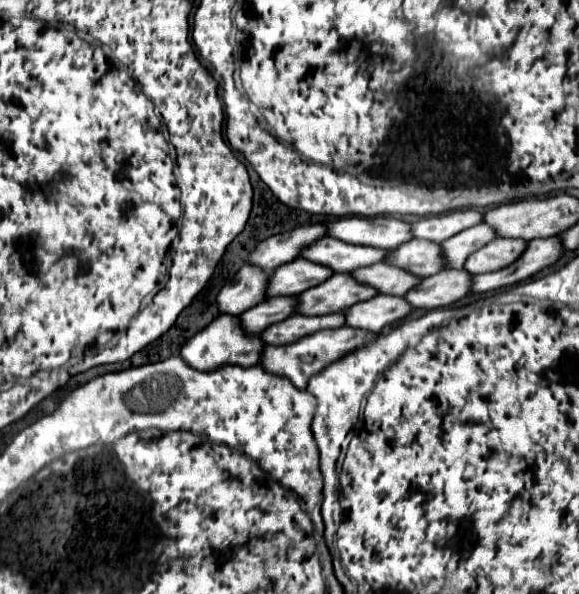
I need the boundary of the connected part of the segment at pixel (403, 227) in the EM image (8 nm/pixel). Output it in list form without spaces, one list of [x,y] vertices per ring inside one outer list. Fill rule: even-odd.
[[[343,217],[329,223],[329,235],[345,243],[395,249],[413,239],[411,225],[395,217]]]

